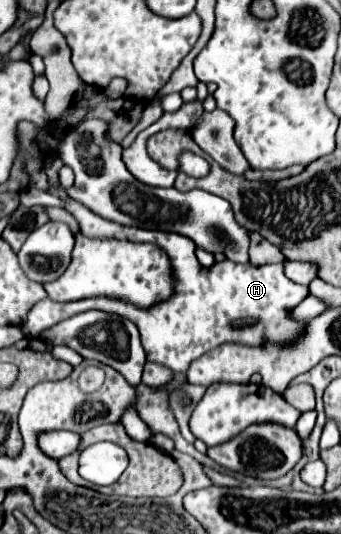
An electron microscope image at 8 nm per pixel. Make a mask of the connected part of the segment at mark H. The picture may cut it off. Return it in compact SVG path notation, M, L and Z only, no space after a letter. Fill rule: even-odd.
M28 186L22 190L22 206L58 206L70 212L78 224L82 234L88 236L100 236L100 238L122 238L122 240L132 240L132 242L156 242L164 246L166 254L172 260L172 268L176 274L176 292L174 300L166 300L158 306L152 306L150 310L138 310L136 306L126 306L126 302L114 302L114 298L88 298L82 302L54 302L50 298L44 298L32 306L28 312L28 318L22 326L26 336L36 338L42 330L54 326L56 322L62 322L74 314L86 312L86 310L102 310L108 314L118 314L128 318L130 322L136 324L140 332L142 346L148 354L148 360L160 362L174 370L174 380L164 386L164 390L174 390L176 386L186 382L186 370L194 358L200 358L214 346L234 340L242 344L262 344L266 338L272 338L274 342L292 342L304 322L292 322L288 318L288 312L302 302L308 296L308 288L294 284L292 280L286 278L284 266L282 264L270 264L256 268L252 264L234 264L230 260L216 262L210 268L198 266L196 260L196 246L190 242L190 238L182 238L180 234L166 234L162 230L144 230L144 228L130 228L116 224L112 220L106 220L98 214L94 214L90 208L84 204L72 200L72 198L58 198L56 194L38 190L34 186ZM246 316L256 316L260 322L250 328L236 330L230 326L234 318L246 318Z

